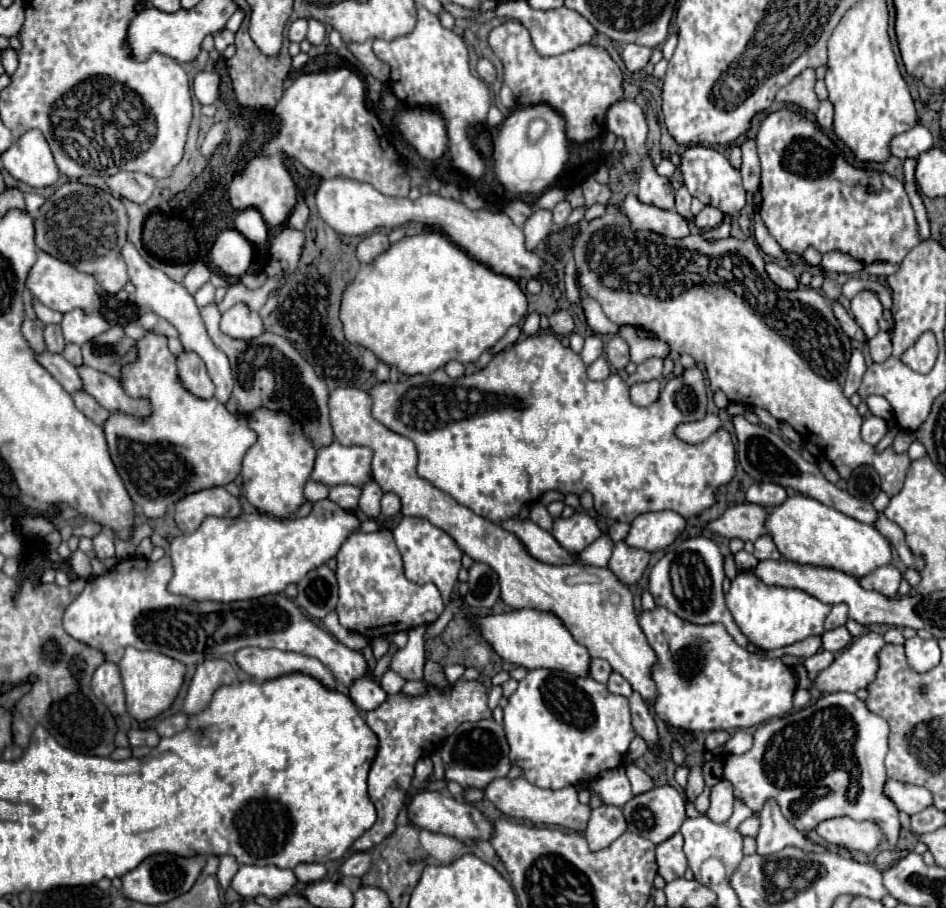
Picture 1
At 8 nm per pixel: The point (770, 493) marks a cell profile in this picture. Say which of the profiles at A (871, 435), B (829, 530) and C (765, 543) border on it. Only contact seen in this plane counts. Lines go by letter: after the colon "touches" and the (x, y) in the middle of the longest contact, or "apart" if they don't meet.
A: apart
B: touches (777, 505)
C: apart

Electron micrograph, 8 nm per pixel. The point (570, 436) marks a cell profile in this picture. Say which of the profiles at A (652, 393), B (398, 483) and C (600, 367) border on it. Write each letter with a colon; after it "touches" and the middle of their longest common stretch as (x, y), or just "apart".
A: touches (644, 405)
B: touches (417, 465)
C: touches (594, 379)

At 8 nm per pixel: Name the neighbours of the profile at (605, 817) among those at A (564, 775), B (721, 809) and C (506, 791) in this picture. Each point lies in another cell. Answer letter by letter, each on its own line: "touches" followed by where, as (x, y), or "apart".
A: apart
B: apart
C: touches (588, 821)

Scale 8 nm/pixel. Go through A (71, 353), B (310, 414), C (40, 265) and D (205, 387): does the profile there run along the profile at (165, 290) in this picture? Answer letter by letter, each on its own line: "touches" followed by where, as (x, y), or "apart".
A: apart
B: touches (220, 350)
C: apart
D: touches (205, 369)

